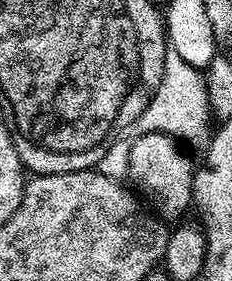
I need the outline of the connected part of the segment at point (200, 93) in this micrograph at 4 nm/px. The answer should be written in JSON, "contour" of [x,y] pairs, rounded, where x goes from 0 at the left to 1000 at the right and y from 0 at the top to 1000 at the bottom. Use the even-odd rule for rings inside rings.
{"contour":[[[724,167],[707,196],[707,260],[681,292],[681,320],[655,342],[629,391],[612,391],[578,456],[591,473],[707,470],[797,516],[892,516],[922,456],[922,416],[897,359],[897,292],[884,260],[819,235],[819,221],[767,206],[763,185]]]}

